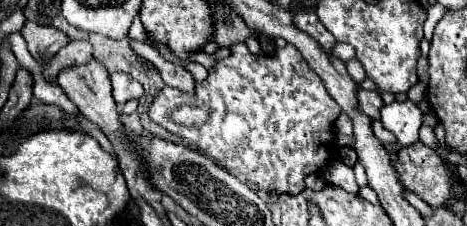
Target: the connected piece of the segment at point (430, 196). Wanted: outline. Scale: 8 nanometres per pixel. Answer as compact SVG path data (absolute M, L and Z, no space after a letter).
M415 142L407 148L399 148L393 168L401 186L415 192L429 206L445 206L445 200L451 198L451 172L445 168L445 162L425 144Z

